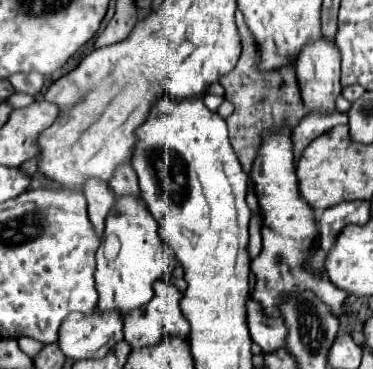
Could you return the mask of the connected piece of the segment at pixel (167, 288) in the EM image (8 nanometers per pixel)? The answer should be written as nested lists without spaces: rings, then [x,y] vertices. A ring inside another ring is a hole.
[[[160,279],[154,283],[154,297],[148,305],[142,305],[140,309],[134,309],[126,319],[124,319],[124,339],[132,345],[132,349],[146,347],[146,345],[158,345],[164,335],[178,335],[182,339],[188,339],[190,325],[184,319],[178,301],[180,301],[180,291],[168,283],[166,279]]]

